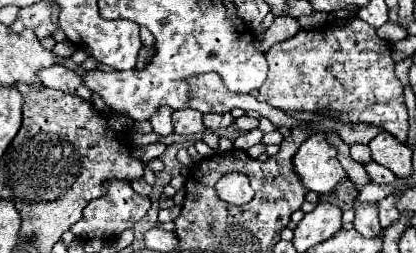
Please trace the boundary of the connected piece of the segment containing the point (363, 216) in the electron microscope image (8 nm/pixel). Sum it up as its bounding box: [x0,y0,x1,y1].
[353,203,381,237]

